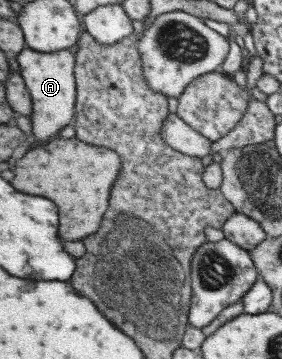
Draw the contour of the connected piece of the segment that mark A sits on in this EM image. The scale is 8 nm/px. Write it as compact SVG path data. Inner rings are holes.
M74 47L60 51L42 53L26 48L16 54L16 61L25 86L30 94L32 113L29 118L32 122L34 141L42 143L56 135L65 125L73 121L75 106L75 76L74 76Z

